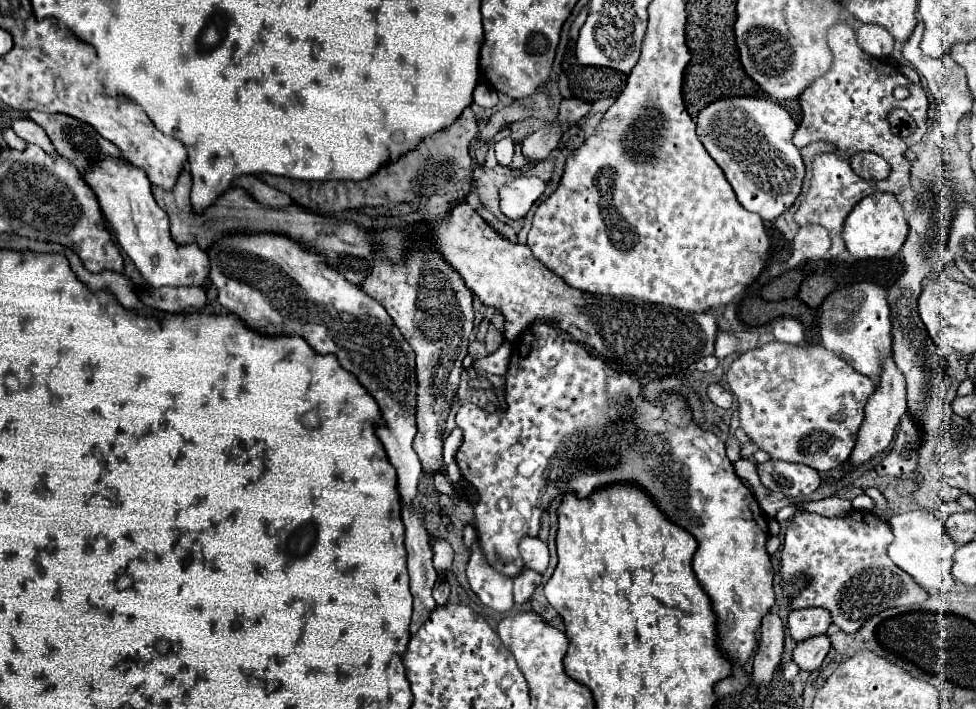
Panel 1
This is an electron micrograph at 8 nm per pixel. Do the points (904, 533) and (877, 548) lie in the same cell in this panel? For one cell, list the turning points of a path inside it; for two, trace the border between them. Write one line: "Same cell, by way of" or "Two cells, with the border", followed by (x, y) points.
Two cells, with the border (888, 520), (889, 527), (893, 530), (894, 535), (894, 541), (887, 549), (889, 559), (897, 567), (905, 571), (906, 574), (911, 575)

